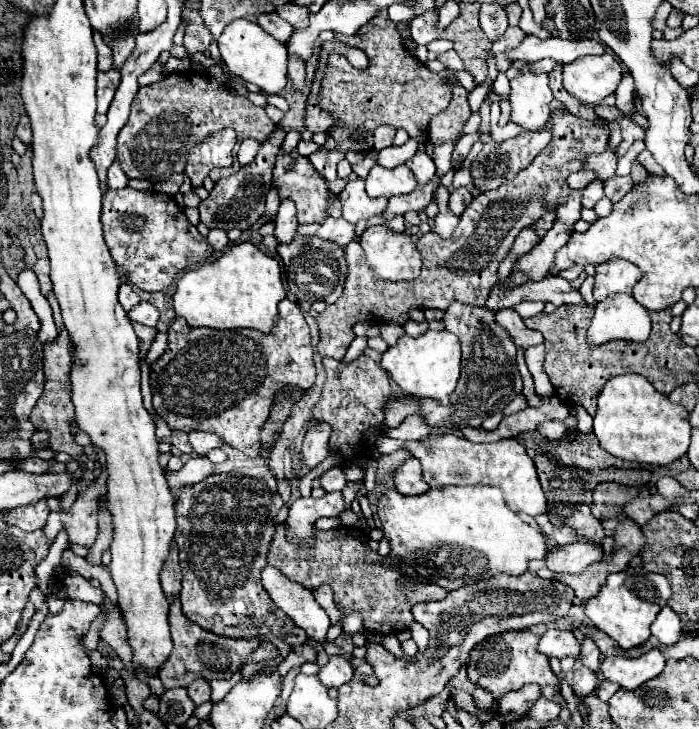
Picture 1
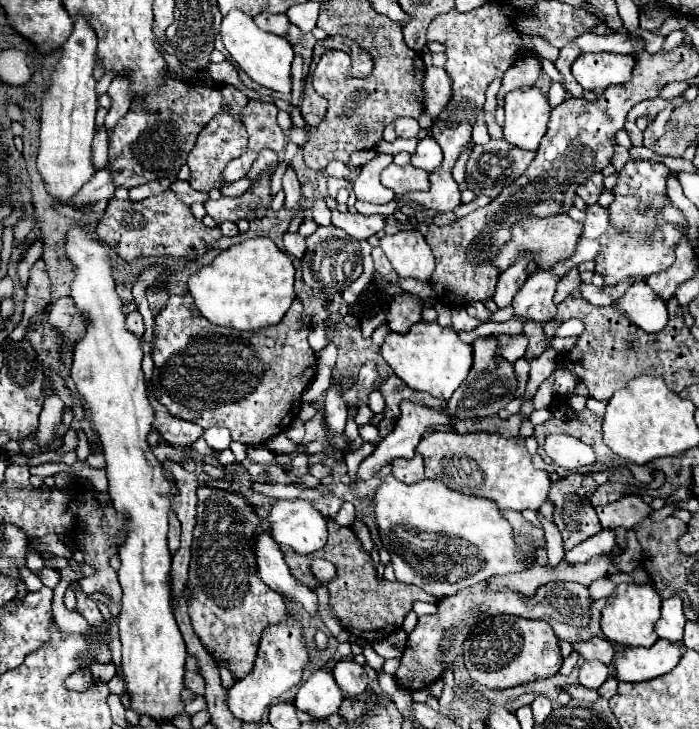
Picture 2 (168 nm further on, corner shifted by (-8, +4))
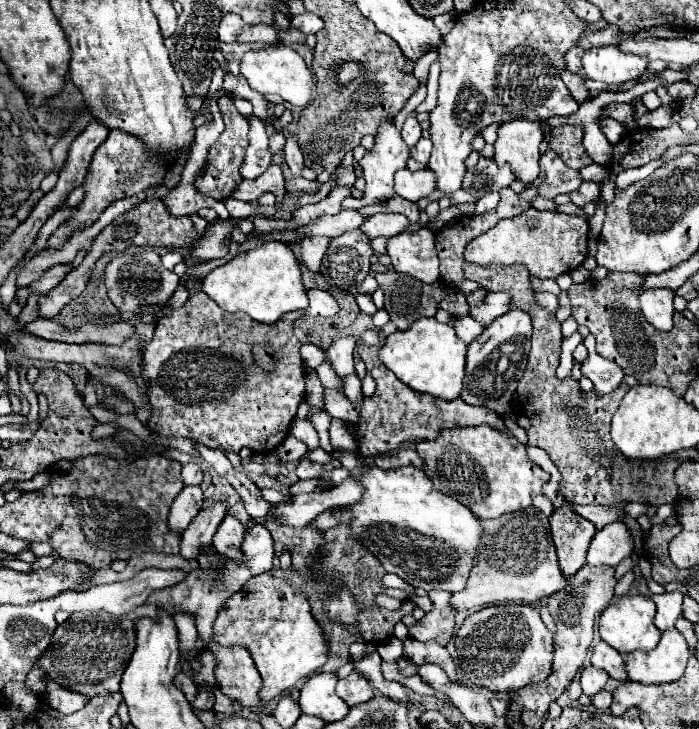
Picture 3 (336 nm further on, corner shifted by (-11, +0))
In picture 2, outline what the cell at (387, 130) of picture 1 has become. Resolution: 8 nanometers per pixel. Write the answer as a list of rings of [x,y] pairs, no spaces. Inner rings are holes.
[[[398,118],[394,122],[394,128],[396,128],[396,134],[400,138],[416,138],[418,132],[420,132],[420,126],[418,126],[416,118]]]

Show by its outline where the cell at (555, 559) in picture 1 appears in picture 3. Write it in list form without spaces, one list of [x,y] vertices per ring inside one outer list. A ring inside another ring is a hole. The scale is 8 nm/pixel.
[[[611,522],[591,540],[587,552],[587,564],[607,564],[617,566],[621,560],[629,558],[633,552],[633,538],[623,522]]]

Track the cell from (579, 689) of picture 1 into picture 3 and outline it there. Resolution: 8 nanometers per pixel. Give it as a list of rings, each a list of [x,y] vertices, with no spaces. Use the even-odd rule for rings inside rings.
[[[585,666],[583,670],[581,670],[581,688],[583,688],[583,694],[587,694],[587,696],[595,696],[599,690],[603,690],[605,688],[605,684],[607,684],[607,680],[609,680],[609,676],[607,676],[607,672],[603,672],[603,670],[599,670],[599,668],[595,668],[595,666]]]

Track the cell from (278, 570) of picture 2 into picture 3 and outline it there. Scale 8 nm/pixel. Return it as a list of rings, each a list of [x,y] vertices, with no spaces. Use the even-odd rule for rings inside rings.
[[[225,516],[223,524],[219,526],[219,530],[213,536],[213,546],[215,546],[217,552],[225,554],[227,558],[243,562],[245,556],[243,556],[241,544],[243,544],[245,534],[247,534],[247,530],[245,530],[245,526],[237,518]]]

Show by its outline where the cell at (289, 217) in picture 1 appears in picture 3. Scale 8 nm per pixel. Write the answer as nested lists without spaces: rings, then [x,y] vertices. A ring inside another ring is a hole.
[[[283,130],[285,138],[287,138],[287,144],[285,144],[285,160],[287,160],[287,166],[291,170],[293,176],[301,176],[301,170],[305,168],[303,164],[303,154],[299,150],[299,144],[297,144],[297,138],[289,136],[287,130]]]

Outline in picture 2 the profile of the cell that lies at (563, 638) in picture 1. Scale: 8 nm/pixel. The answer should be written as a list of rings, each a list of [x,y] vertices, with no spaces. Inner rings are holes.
[[[594,636],[592,640],[578,644],[576,650],[578,650],[586,660],[600,660],[600,662],[604,662],[606,666],[610,666],[612,660],[614,660],[614,646],[612,646],[606,638]]]

